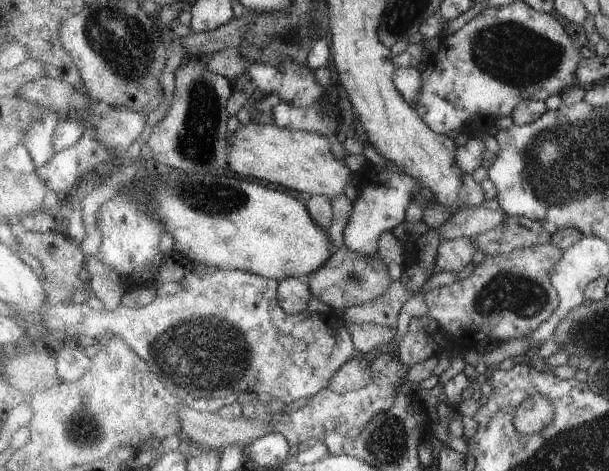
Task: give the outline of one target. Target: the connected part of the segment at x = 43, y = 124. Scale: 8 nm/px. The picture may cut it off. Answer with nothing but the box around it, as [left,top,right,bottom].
[24,110,62,170]

